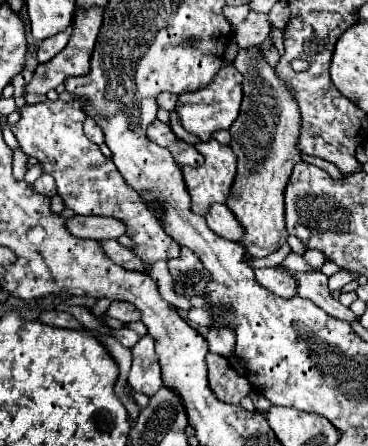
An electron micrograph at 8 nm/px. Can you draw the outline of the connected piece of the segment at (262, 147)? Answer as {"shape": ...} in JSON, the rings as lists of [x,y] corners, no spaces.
{"shape":[[[258,48],[238,50],[234,66],[244,76],[244,100],[240,116],[230,128],[230,148],[238,158],[238,172],[226,206],[244,228],[244,236],[238,242],[246,254],[250,258],[264,258],[286,244],[288,238],[284,226],[284,186],[294,164],[300,162],[300,152],[294,148],[300,130],[300,110]]]}

